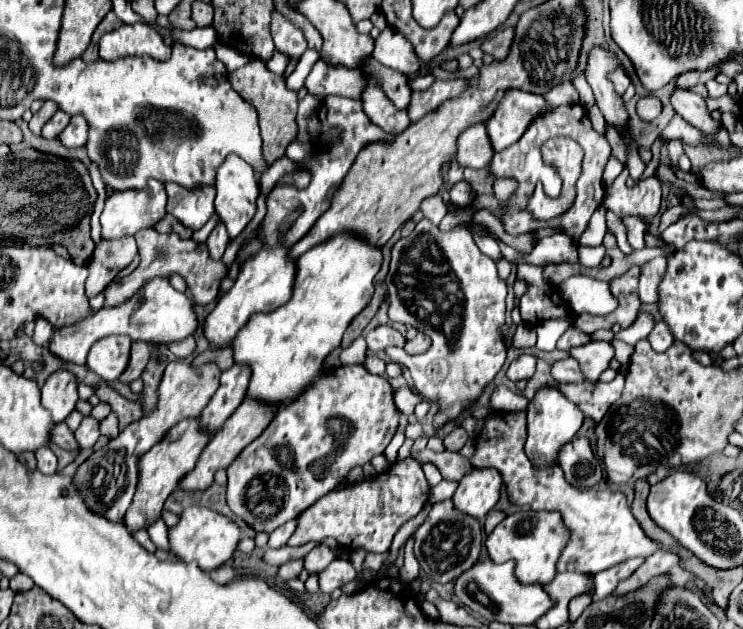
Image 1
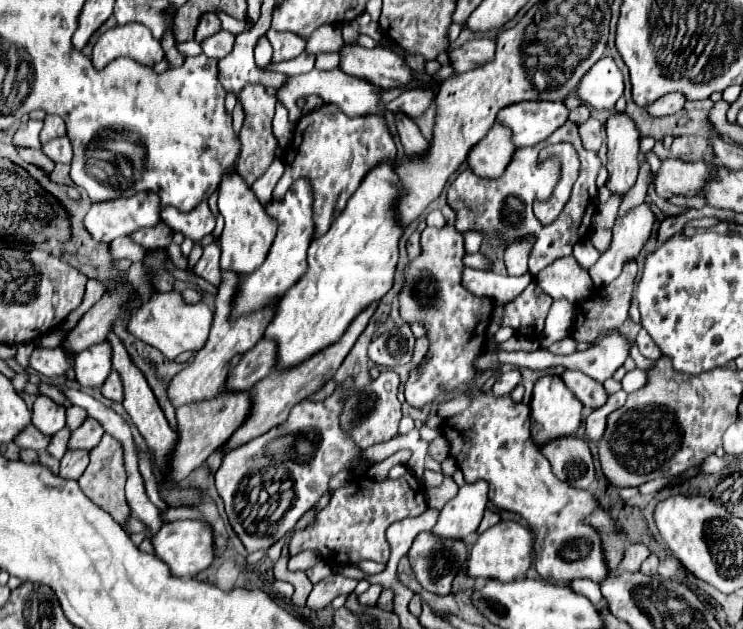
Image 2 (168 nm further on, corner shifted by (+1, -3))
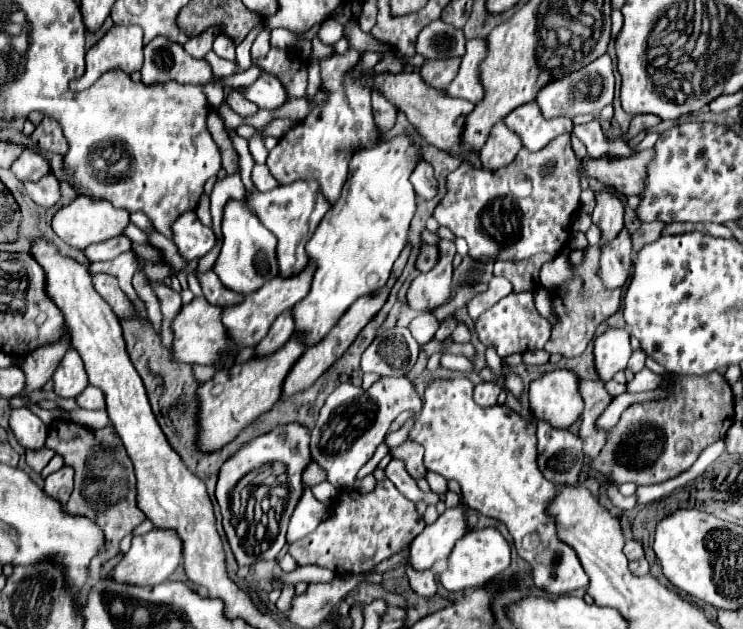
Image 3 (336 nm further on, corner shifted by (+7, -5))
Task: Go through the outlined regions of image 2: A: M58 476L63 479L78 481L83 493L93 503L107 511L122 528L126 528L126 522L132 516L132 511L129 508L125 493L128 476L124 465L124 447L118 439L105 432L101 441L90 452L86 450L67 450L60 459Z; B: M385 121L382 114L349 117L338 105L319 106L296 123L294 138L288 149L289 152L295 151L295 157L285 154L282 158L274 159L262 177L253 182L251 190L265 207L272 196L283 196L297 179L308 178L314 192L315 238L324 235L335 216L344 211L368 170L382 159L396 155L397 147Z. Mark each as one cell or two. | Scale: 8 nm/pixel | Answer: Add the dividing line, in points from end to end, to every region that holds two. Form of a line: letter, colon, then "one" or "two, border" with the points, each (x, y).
A: two, border (88, 452), (87, 466), (78, 480)
B: two, border (282, 158), (282, 174), (272, 190), (273, 195)

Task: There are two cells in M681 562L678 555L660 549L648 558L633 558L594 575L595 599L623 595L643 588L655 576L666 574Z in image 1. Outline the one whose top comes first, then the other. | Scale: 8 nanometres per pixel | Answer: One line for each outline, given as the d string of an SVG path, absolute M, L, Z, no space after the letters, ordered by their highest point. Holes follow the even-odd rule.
M660 549L654 555L648 556L643 564L631 574L630 577L621 580L611 595L623 595L633 590L643 588L655 576L666 574L673 566L679 566L681 562L678 555L667 550Z
M636 557L594 575L595 599L602 600L603 598L607 598L608 595L611 595L613 590L616 589L616 585L621 580L630 577L644 561L645 558Z

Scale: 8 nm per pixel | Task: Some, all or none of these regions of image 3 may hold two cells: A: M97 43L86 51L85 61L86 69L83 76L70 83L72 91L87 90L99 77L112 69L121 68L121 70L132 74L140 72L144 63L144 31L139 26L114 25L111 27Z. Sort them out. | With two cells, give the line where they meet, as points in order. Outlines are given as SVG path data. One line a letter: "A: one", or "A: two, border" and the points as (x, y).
A: one

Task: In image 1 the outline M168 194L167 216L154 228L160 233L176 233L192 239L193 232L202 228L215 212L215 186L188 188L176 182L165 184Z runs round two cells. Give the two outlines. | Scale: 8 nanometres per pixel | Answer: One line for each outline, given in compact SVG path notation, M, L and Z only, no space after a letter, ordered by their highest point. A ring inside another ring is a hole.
M168 182L165 190L168 194L167 214L179 218L188 229L202 228L215 212L214 185L188 188Z
M167 214L166 217L162 218L154 228L160 233L179 234L181 238L185 239L192 239L193 232L195 232L192 228L188 229L188 226L180 222L179 218L175 218L171 214Z

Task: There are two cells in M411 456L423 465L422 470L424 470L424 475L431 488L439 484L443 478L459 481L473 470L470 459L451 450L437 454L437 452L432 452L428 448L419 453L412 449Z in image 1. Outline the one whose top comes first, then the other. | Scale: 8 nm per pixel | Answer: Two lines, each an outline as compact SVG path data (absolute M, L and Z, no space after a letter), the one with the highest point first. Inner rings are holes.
M428 448L419 453L414 452L414 449L412 449L411 456L422 465L425 464L425 462L432 462L432 464L438 467L437 469L443 478L451 481L459 481L473 470L470 459L465 458L462 454L459 454L459 452L451 450L445 450L437 454L437 452L432 452Z
M425 462L422 466L422 470L424 470L424 475L426 476L426 480L428 480L428 485L432 488L435 487L437 484L441 482L443 476L441 475L440 471L437 469L438 467L432 462Z

